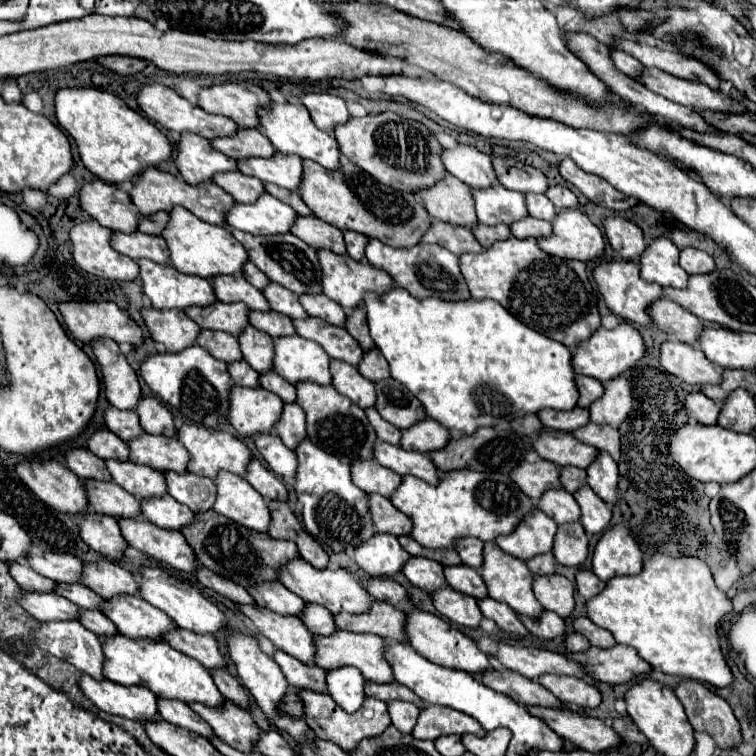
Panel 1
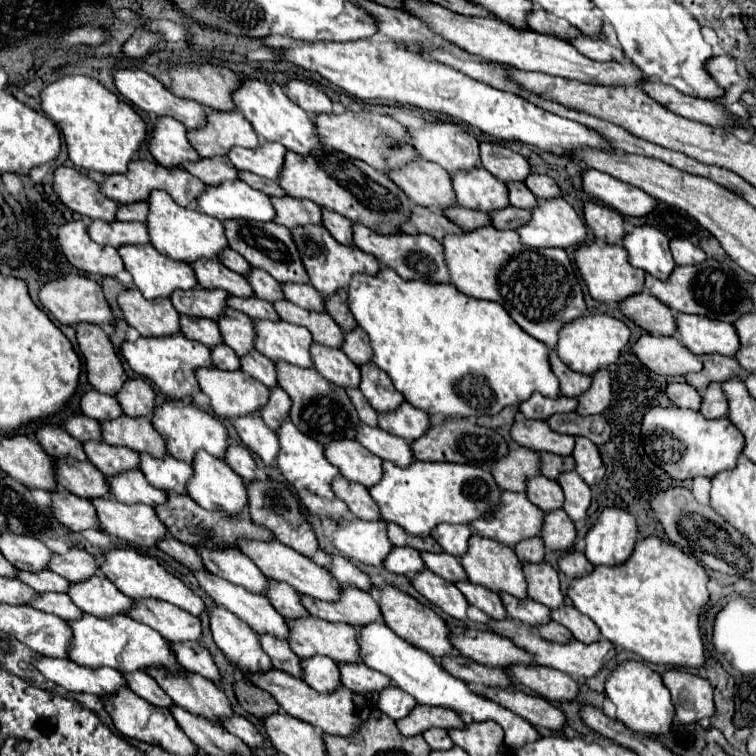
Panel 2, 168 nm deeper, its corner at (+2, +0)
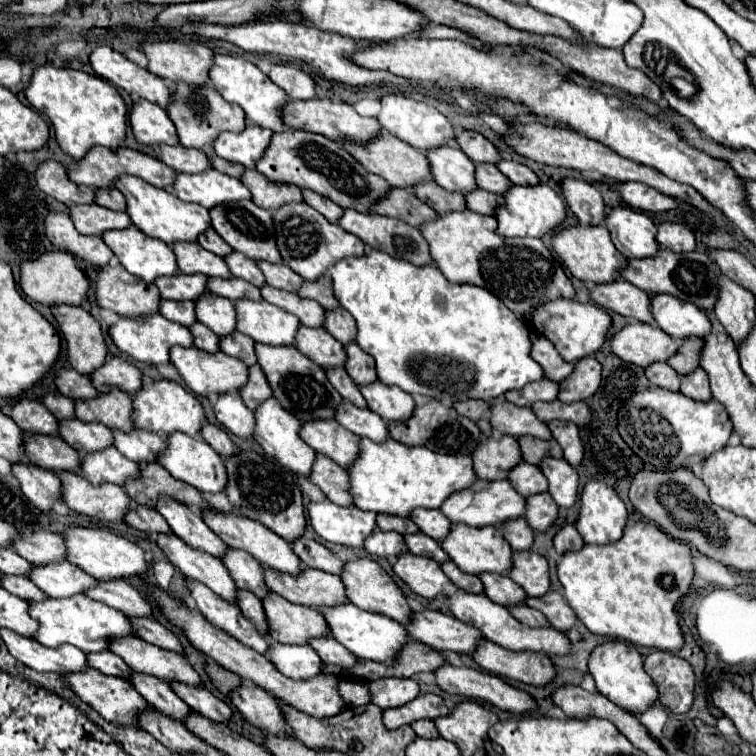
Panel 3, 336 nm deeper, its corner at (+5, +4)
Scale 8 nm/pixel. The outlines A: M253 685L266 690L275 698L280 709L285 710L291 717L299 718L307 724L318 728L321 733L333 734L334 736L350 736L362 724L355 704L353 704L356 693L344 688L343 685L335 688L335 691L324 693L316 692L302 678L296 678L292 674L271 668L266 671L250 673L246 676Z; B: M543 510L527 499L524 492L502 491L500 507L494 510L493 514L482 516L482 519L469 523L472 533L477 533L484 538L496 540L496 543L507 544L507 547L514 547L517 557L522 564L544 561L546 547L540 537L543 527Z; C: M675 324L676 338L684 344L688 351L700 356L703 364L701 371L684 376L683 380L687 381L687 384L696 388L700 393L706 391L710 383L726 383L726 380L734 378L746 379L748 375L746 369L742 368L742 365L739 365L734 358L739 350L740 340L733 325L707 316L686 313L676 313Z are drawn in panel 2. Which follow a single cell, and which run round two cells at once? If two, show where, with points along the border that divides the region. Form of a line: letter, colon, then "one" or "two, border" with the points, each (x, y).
A: one
B: two, border (539, 535), (523, 539), (514, 547)
C: two, border (700, 356), (702, 354), (715, 353), (733, 357)

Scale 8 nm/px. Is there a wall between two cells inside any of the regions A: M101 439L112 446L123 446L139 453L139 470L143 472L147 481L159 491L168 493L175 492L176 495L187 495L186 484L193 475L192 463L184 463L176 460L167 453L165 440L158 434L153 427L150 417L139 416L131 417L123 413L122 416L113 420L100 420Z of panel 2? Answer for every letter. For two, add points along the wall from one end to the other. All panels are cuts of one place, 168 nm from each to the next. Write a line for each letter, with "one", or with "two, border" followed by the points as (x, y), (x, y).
A: two, border (139, 453), (145, 452), (155, 456), (161, 456), (166, 453)

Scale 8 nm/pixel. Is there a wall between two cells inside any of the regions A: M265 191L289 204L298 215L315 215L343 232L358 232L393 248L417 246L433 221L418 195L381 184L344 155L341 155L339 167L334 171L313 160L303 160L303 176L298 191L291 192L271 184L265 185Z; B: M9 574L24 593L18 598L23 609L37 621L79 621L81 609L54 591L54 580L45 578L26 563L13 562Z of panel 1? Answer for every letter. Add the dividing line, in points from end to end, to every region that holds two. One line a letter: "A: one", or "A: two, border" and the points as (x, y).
A: two, border (298, 191), (300, 198), (313, 214)
B: two, border (24, 591), (39, 591), (53, 591)

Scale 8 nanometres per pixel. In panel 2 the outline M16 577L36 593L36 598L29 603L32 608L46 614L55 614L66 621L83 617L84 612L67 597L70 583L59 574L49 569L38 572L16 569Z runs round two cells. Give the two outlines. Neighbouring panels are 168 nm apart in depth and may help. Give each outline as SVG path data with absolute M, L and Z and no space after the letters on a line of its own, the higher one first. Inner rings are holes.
M16 569L16 577L19 581L27 584L28 587L33 588L35 593L43 592L59 592L67 593L70 589L70 583L59 574L45 569L38 572L28 572Z
M43 592L36 593L36 598L31 599L30 606L32 608L36 608L41 612L45 612L46 614L55 614L55 616L59 616L62 620L78 620L78 618L83 617L83 611L80 608L77 608L74 602L71 602L71 599L67 597L67 593L55 593L55 592Z

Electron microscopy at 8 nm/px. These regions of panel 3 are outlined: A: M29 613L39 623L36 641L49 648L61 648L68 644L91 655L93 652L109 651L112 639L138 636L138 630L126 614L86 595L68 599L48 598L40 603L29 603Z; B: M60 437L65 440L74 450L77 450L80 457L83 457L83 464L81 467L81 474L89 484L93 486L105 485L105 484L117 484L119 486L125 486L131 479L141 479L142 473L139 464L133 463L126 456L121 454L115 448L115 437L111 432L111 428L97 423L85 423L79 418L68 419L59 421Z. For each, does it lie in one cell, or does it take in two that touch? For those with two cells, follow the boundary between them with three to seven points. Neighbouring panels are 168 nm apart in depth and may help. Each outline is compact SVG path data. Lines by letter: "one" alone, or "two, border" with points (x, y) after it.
A: one
B: two, border (114, 447), (111, 446), (105, 450), (95, 451), (83, 457)

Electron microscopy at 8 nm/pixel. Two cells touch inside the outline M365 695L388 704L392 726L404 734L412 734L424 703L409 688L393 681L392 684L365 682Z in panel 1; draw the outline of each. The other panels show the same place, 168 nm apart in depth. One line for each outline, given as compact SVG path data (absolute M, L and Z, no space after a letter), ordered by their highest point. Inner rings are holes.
M366 681L365 695L376 698L376 700L381 700L381 702L386 702L386 704L399 700L412 702L416 704L419 709L425 706L414 692L403 686L403 684L398 684L397 681L393 681L392 684L376 684L376 682Z
M395 700L388 704L392 726L404 734L412 734L417 725L420 709L412 702Z

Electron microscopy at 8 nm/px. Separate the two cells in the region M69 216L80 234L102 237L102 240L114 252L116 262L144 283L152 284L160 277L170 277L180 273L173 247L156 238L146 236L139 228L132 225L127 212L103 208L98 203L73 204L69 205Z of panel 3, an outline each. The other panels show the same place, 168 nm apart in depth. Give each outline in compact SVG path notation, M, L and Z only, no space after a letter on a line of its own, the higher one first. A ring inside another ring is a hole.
M98 203L69 205L69 216L76 230L86 236L101 237L108 231L133 226L127 212L103 208Z
M136 226L124 228L124 230L108 231L101 237L114 252L116 262L124 266L129 274L133 274L146 284L155 283L160 277L170 277L180 273L173 247L156 238L146 236Z

